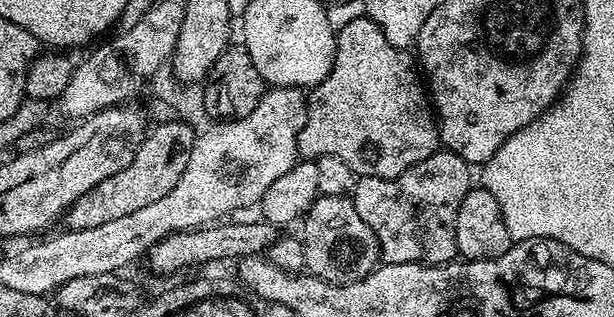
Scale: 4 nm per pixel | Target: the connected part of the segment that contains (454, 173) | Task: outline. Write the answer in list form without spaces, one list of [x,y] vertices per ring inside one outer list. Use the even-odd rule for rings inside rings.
[[[438,149],[426,161],[414,164],[398,177],[383,179],[361,175],[352,188],[351,201],[358,217],[370,225],[384,263],[451,263],[457,258],[458,209],[474,180],[470,165],[447,149]]]

